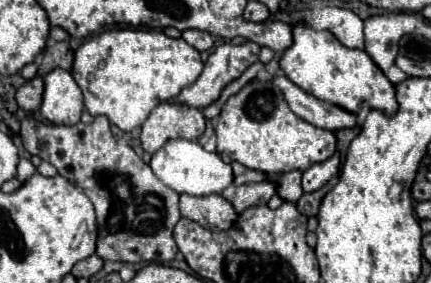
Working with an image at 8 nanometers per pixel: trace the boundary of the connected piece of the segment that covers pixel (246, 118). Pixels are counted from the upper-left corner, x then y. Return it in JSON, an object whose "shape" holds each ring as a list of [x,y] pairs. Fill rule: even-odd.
{"shape":[[[249,81],[237,95],[229,97],[215,125],[217,153],[227,161],[237,161],[249,169],[269,175],[281,175],[293,169],[305,171],[313,163],[327,161],[335,149],[337,139],[333,131],[319,129],[299,119],[285,103],[281,89],[271,81]]]}

